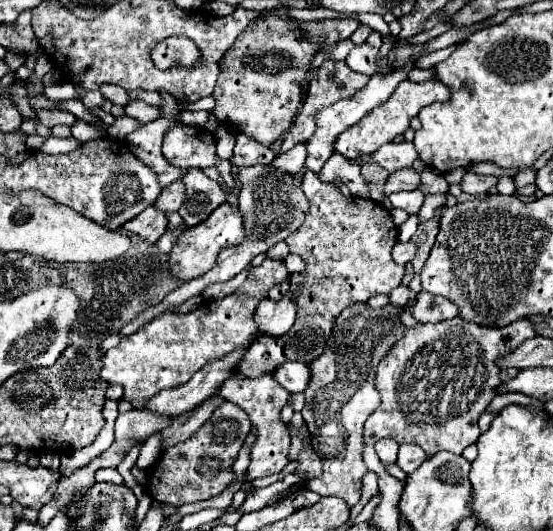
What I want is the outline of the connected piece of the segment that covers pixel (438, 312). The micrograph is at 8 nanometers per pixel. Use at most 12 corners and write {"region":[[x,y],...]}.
{"region":[[421,291],[411,307],[417,323],[457,317],[457,305],[441,295]]}

